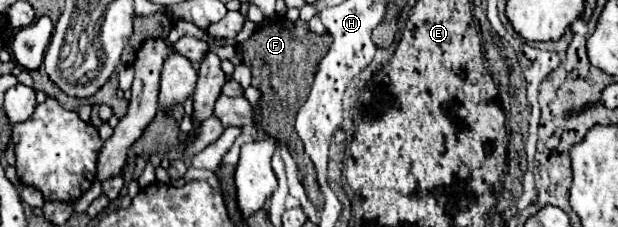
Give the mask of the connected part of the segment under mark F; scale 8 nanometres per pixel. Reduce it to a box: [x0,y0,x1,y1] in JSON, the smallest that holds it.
[238,17,332,209]

